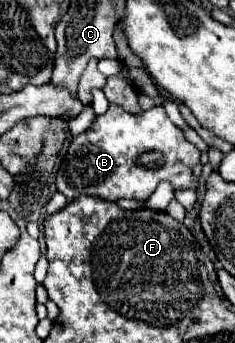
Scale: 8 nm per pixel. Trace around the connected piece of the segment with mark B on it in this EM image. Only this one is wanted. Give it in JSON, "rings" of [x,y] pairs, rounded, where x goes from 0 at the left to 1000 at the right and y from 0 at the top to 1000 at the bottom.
{"rings":[[[468,303],[434,338],[400,344],[366,385],[306,402],[238,507],[238,548],[289,583],[332,571],[409,571],[468,589],[502,577],[630,583],[689,525],[723,531],[740,554],[834,554],[843,525],[826,519],[817,490],[843,472],[843,431],[791,408],[774,373],[723,356],[689,309],[562,332]]]}

